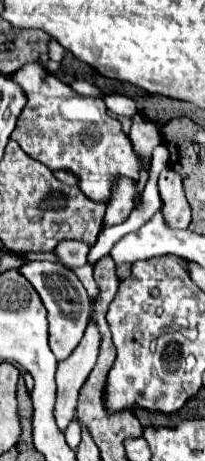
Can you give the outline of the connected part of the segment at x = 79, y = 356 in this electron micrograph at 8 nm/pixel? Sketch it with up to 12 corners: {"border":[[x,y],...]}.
{"border":[[87,326],[75,352],[57,366],[55,420],[75,418],[81,386],[95,366],[101,334]]}

